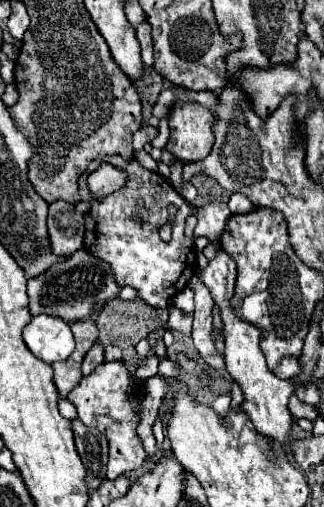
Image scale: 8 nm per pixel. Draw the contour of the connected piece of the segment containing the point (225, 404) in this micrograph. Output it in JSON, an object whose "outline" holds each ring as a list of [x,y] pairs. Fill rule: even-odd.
{"outline":[[[229,393],[219,395],[219,397],[211,403],[211,407],[213,407],[215,411],[219,411],[219,415],[227,415],[227,411],[229,411],[229,407],[231,407],[231,395],[229,395]]]}

